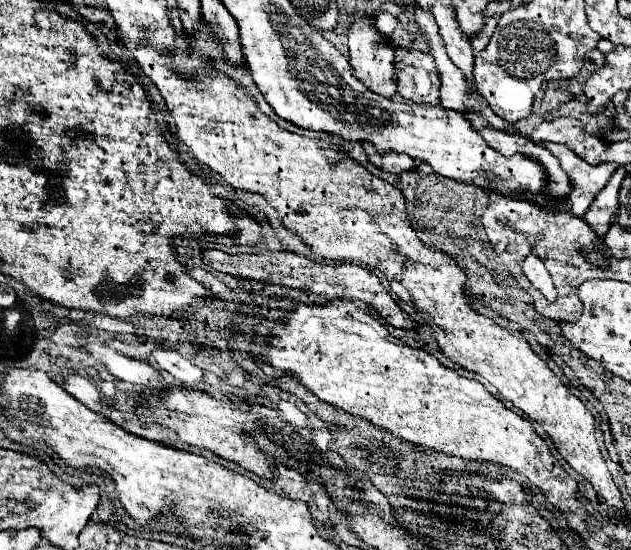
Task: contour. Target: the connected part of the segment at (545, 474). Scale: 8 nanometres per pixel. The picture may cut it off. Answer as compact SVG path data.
M330 300L320 306L300 304L278 318L278 324L274 324L272 328L268 346L272 346L276 352L258 354L258 358L274 366L276 370L284 370L286 374L294 376L304 388L308 388L326 404L366 418L368 422L386 428L394 436L402 436L416 446L432 448L448 456L458 456L466 460L498 460L500 466L526 474L526 478L544 492L546 500L558 512L566 514L568 528L578 532L578 508L582 506L582 502L576 498L578 482L570 478L564 468L554 460L548 444L534 432L532 422L508 410L500 400L488 394L488 390L480 382L464 378L456 370L444 368L432 354L410 348L402 340L390 336L376 318L364 314L354 304L346 300Z

